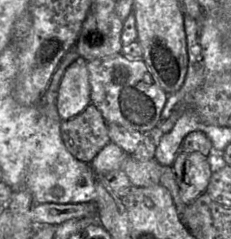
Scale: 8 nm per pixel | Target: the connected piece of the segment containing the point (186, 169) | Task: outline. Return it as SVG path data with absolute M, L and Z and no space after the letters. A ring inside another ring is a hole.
M181 151L177 154L172 170L185 205L190 205L203 194L210 181L212 168L207 157L200 152Z

